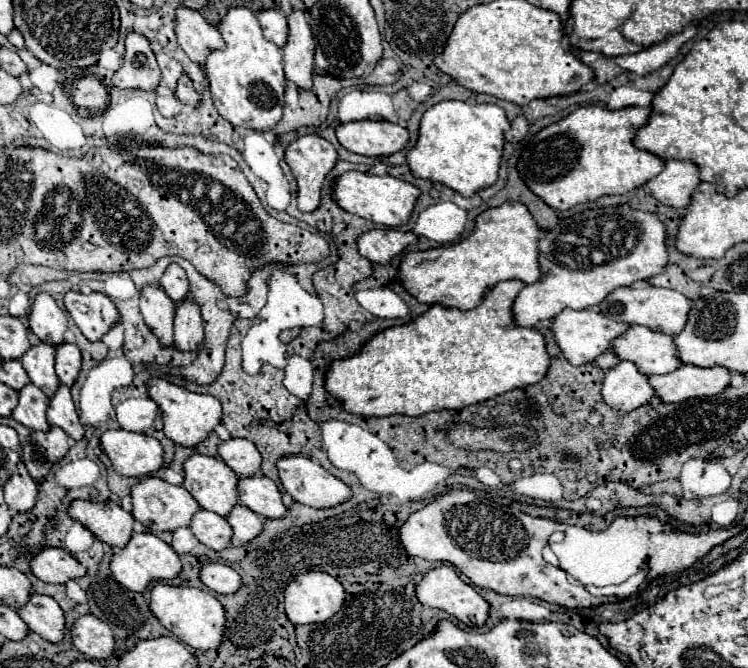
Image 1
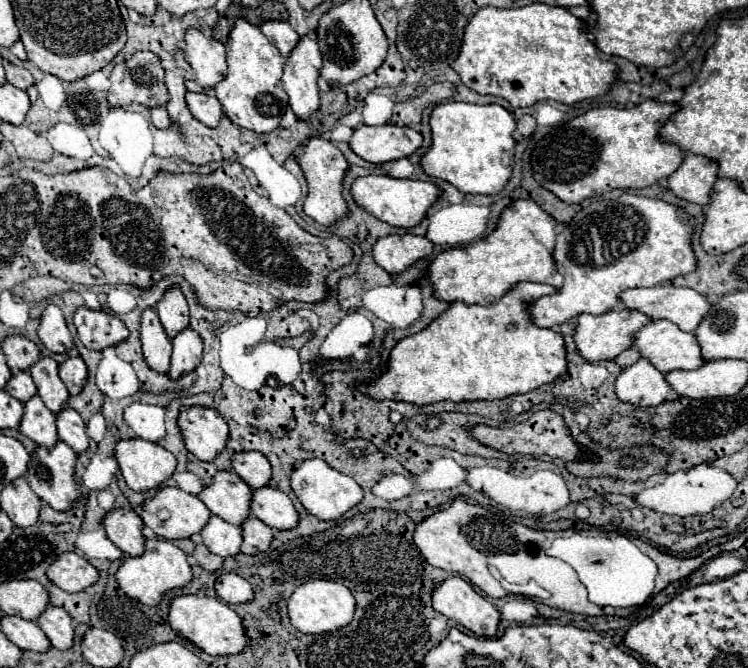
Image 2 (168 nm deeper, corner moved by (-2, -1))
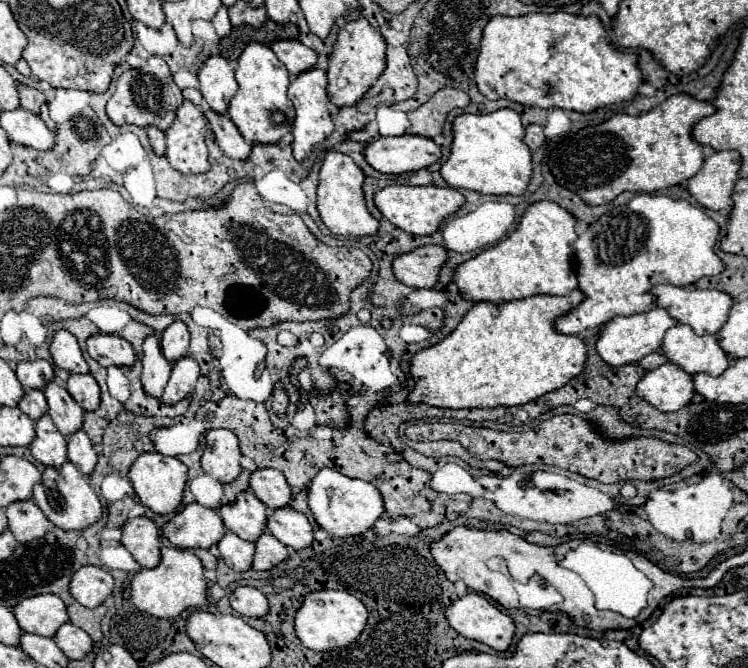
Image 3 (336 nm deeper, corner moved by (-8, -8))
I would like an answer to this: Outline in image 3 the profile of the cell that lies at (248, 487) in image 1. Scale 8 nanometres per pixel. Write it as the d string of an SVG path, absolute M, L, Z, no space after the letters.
M283 506L273 510L267 516L267 530L285 546L295 550L307 548L313 542L313 528L305 514L293 510L291 506Z

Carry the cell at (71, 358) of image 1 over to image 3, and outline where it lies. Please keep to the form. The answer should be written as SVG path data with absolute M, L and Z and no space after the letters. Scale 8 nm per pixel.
M71 374L67 380L67 392L83 410L95 410L99 406L99 384L91 374Z

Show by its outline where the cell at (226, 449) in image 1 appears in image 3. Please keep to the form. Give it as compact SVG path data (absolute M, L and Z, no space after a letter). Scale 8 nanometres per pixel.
M257 468L255 472L251 472L249 486L255 492L255 496L269 508L287 506L291 500L289 484L279 470Z

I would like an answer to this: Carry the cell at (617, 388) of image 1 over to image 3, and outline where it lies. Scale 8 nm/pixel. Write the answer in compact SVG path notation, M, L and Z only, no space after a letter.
M663 364L649 370L635 388L637 396L661 412L677 412L687 406L693 398L691 374L677 368L675 364Z

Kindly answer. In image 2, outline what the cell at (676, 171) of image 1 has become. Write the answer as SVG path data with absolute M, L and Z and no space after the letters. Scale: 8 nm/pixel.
M685 153L681 167L669 177L669 189L691 203L705 205L709 203L709 193L717 181L719 165L715 159L705 155Z

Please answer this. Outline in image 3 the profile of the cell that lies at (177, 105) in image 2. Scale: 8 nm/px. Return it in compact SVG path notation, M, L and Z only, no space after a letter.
M185 100L177 110L175 122L167 128L167 160L175 170L183 174L199 174L209 170L207 146L205 146L207 120L203 112Z

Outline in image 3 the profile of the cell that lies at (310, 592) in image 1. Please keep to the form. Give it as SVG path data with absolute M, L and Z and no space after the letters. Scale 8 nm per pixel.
M317 590L305 596L301 608L295 614L295 632L303 646L311 650L333 650L353 644L367 624L367 608L353 594L345 590Z

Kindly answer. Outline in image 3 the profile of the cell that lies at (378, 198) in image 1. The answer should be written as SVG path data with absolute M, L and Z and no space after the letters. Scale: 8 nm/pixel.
M387 186L383 190L375 192L375 206L379 208L379 212L395 226L399 226L401 230L415 234L415 236L423 236L423 234L433 234L437 232L439 224L443 218L447 218L449 214L457 212L465 198L459 194L459 190L455 188L439 188L439 186Z

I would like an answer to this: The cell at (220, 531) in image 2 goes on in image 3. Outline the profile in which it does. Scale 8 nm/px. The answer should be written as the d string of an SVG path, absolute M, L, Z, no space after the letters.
M225 532L225 536L219 540L217 544L221 556L223 556L223 562L241 572L241 570L247 570L251 568L251 560L253 560L253 552L255 552L255 544L253 542L247 542L243 538L239 538L235 532Z

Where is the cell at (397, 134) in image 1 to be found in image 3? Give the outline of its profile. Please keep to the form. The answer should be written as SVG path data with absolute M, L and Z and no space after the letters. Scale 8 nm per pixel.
M403 134L395 138L379 136L365 148L365 160L383 174L415 172L435 164L441 158L441 148L423 136Z

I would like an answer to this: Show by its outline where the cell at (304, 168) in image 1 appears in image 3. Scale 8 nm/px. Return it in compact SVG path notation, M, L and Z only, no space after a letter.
M329 150L321 162L319 170L319 186L317 186L317 210L323 220L323 224L335 234L335 236L365 236L375 234L379 228L379 222L369 214L363 198L363 180L365 174L361 168L347 156L335 150Z

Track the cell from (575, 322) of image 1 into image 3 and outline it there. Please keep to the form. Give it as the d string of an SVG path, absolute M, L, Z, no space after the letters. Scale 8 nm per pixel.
M653 306L647 312L641 314L633 314L633 316L617 316L613 320L609 320L607 324L601 326L595 348L599 352L599 356L609 364L609 366L623 366L623 364L635 364L639 362L643 356L659 350L663 334L667 328L675 326L677 322L659 306Z

